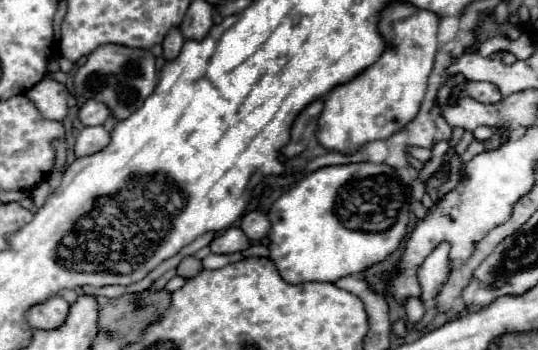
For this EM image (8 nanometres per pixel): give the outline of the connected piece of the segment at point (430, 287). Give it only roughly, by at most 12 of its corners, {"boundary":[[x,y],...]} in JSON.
{"boundary":[[441,243],[419,267],[421,301],[447,281],[449,243]]}

